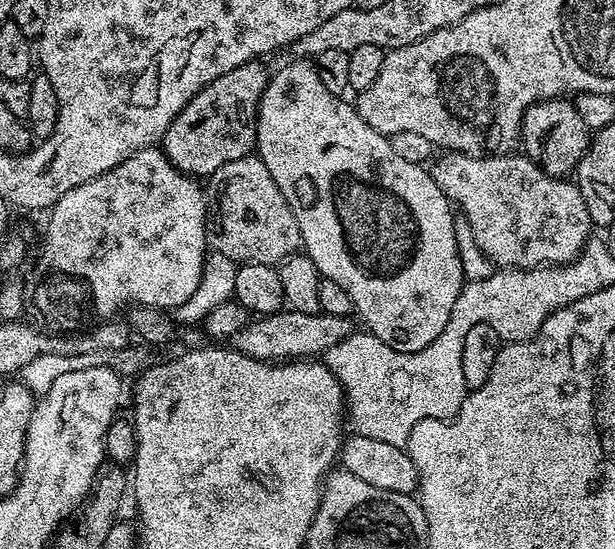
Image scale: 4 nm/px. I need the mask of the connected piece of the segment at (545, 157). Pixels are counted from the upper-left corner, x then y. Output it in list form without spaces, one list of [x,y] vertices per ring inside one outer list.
[[[548,98],[529,106],[522,117],[520,146],[525,157],[537,162],[538,167],[553,178],[566,178],[577,171],[580,160],[592,141],[592,131],[580,120],[580,112],[573,101]]]

